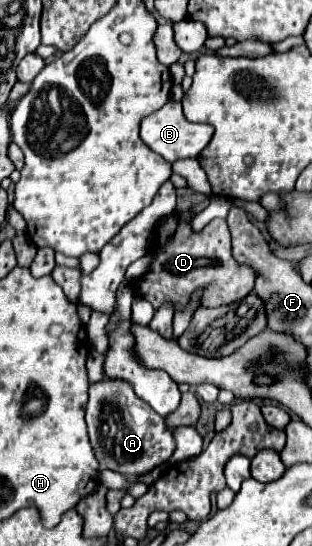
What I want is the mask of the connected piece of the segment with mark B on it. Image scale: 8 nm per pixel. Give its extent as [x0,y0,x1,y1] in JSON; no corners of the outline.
[141,100,213,162]

